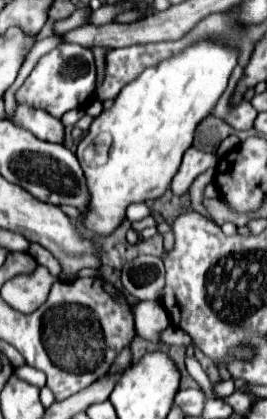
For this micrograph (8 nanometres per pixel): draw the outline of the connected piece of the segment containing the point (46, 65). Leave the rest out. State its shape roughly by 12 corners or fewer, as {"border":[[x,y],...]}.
{"border":[[62,42],[38,60],[16,102],[56,118],[94,92],[92,52]]}

